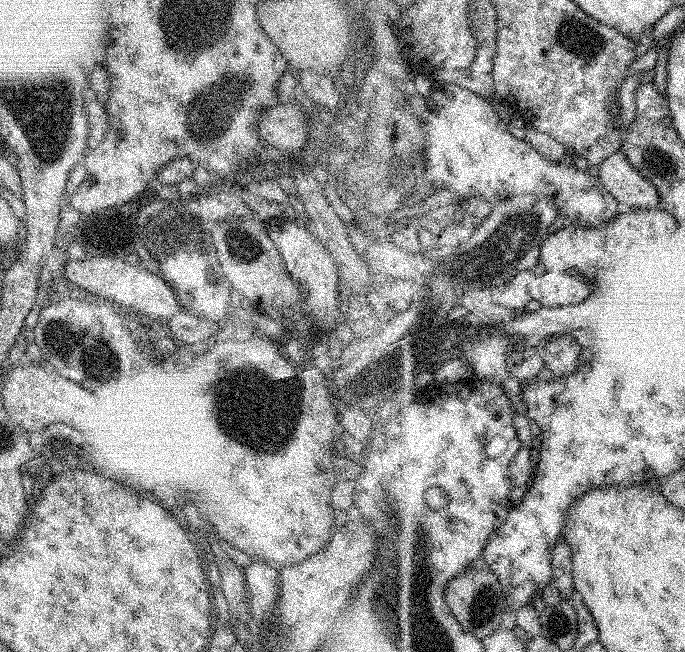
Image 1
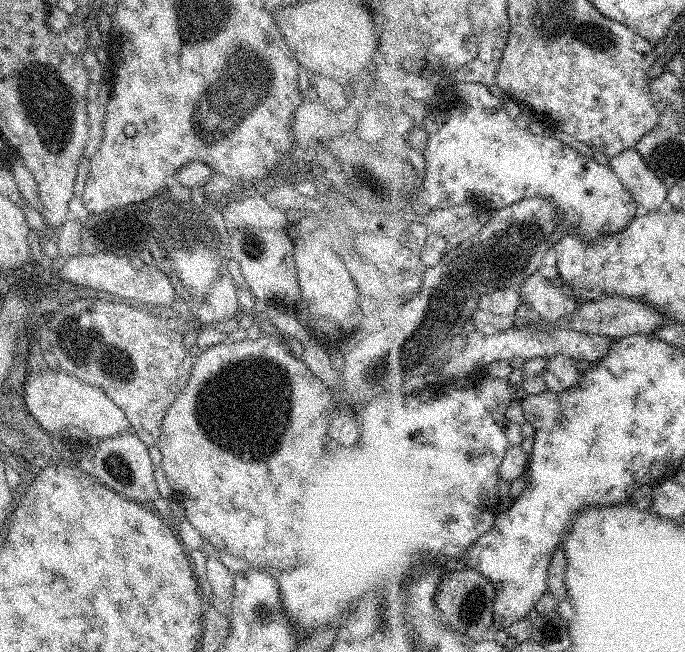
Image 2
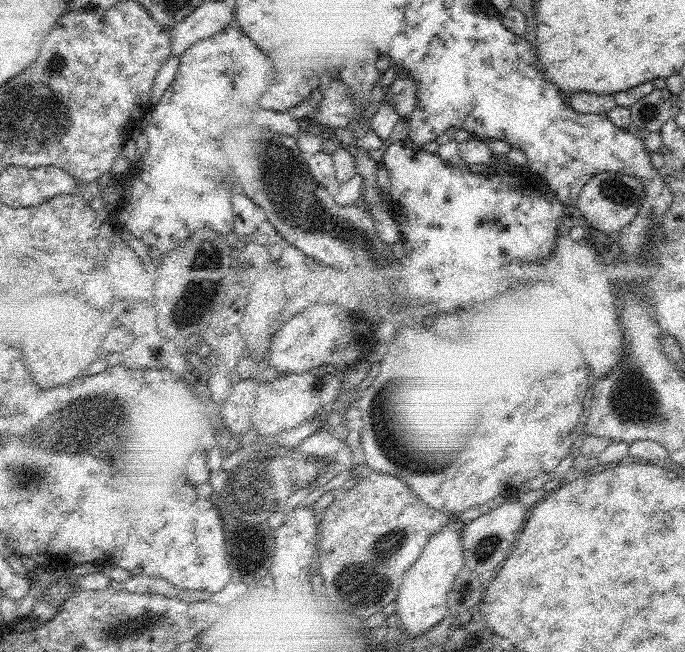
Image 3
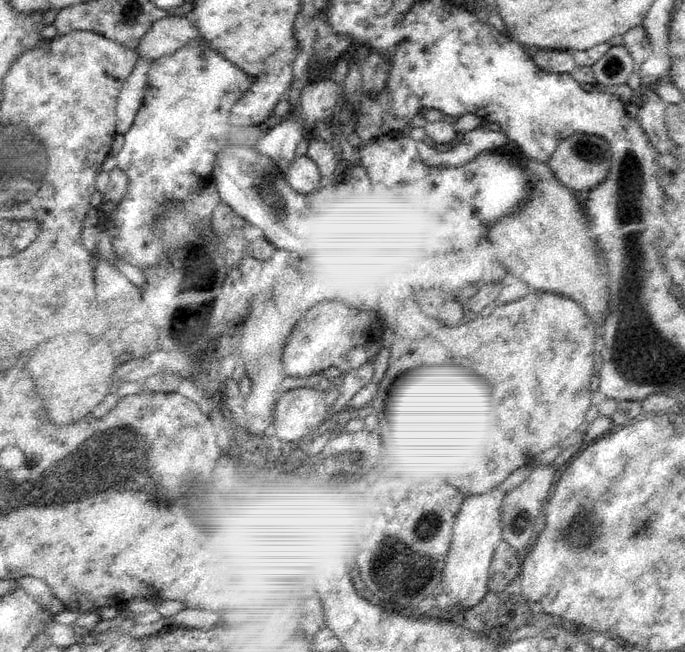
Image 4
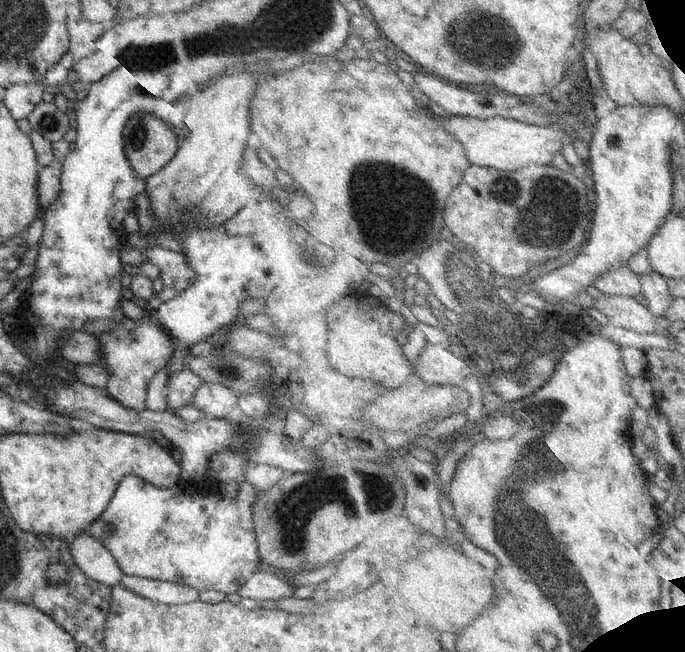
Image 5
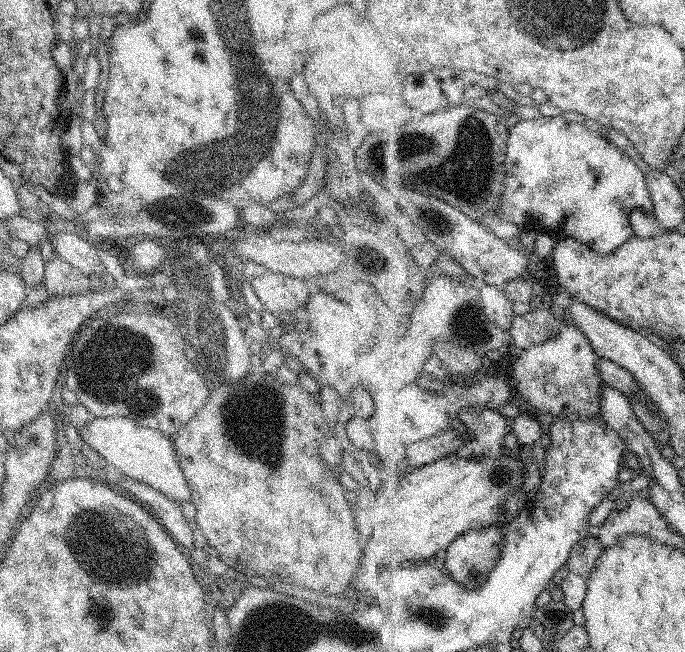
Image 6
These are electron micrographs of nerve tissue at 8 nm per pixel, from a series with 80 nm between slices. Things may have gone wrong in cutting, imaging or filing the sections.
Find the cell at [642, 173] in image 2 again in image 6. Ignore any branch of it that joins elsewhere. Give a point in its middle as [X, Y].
[671, 207]

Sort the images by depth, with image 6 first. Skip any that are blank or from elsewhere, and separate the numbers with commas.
6, 5, 4, 3, 2, 1

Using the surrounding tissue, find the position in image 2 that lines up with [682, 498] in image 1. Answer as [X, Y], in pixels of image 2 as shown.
[670, 502]

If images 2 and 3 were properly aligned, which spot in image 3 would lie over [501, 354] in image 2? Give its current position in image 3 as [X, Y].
[370, 167]

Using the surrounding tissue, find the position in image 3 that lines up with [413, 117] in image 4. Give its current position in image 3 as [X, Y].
[443, 130]

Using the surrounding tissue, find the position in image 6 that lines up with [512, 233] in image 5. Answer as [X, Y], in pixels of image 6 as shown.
[146, 355]

